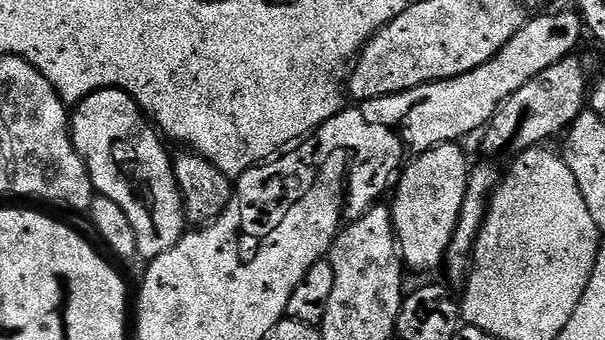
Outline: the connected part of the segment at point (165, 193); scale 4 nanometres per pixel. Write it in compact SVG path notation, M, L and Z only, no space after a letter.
M117 87L91 93L72 108L69 136L73 139L79 157L85 162L94 192L103 197L111 197L111 201L115 201L115 205L127 213L127 221L131 221L131 229L135 229L138 256L148 261L167 253L167 249L175 246L187 231L184 201L173 172L171 151L164 147L166 144L162 136L139 104Z

